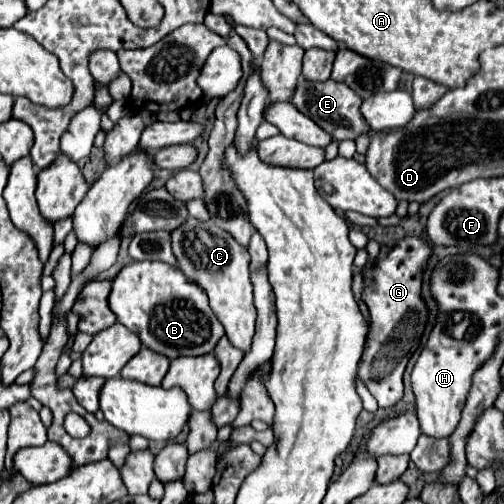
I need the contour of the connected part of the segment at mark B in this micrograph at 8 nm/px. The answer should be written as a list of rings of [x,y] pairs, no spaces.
[[[160,261],[130,263],[112,279],[108,305],[118,323],[132,329],[148,349],[166,355],[168,359],[180,355],[212,353],[216,343],[224,337],[224,327],[208,307],[206,293],[192,285],[178,267]]]

